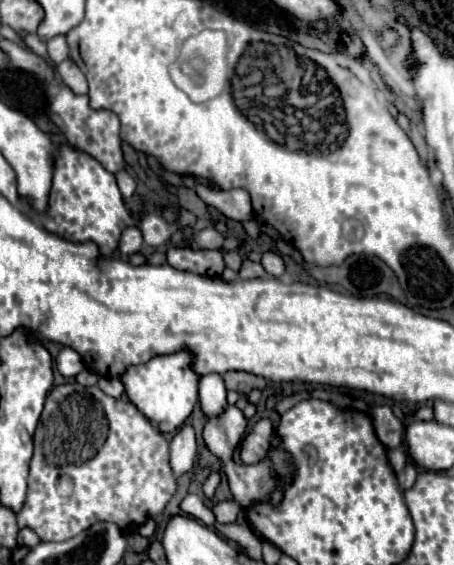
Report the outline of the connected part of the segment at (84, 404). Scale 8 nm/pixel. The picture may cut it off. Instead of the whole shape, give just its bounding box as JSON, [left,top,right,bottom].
[18,383,176,541]

